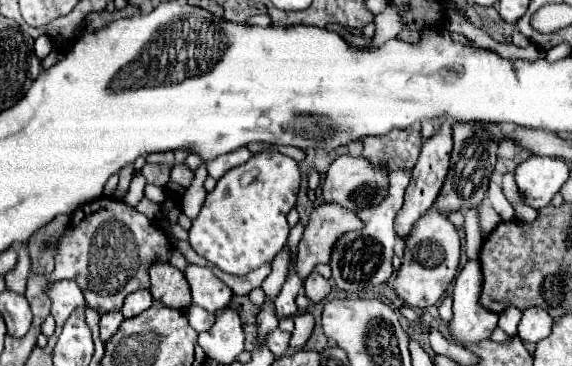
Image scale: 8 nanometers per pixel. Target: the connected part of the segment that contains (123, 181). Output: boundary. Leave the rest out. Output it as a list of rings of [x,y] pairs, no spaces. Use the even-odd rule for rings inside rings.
[[[132,164],[126,165],[122,170],[120,170],[118,173],[119,182],[113,195],[114,199],[121,200],[124,197],[133,178],[133,174],[135,174],[135,169]]]

